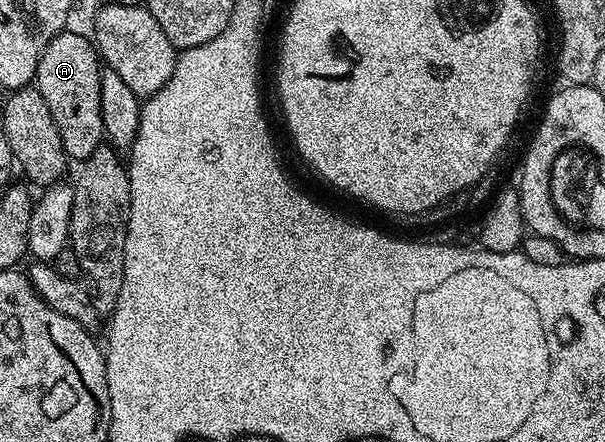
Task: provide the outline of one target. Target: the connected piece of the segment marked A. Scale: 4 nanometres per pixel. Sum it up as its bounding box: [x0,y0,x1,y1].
[35,30,106,161]

